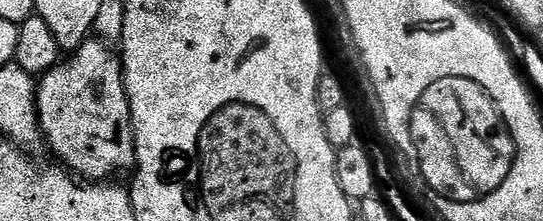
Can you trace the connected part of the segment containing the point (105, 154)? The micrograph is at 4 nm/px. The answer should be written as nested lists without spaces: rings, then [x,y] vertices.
[[[91,37],[87,39],[84,45],[80,45],[80,49],[73,52],[65,61],[58,64],[57,67],[46,72],[37,80],[37,106],[38,106],[38,121],[39,129],[41,131],[41,138],[44,143],[54,150],[54,155],[58,159],[63,159],[72,170],[78,175],[83,175],[83,180],[86,181],[110,181],[118,175],[121,171],[127,171],[127,173],[135,170],[136,164],[134,161],[134,126],[132,125],[132,113],[130,112],[130,102],[128,101],[128,93],[126,92],[126,86],[124,85],[124,73],[122,72],[122,60],[119,52],[115,50],[109,43],[103,43],[101,39],[97,37]]]

